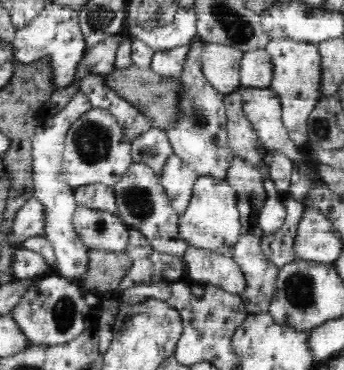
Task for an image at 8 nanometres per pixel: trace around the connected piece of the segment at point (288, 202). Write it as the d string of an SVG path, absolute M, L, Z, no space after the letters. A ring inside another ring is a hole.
M289 193L282 194L280 200L285 210L281 225L270 232L262 231L260 237L263 255L278 268L295 260L293 238L296 236L304 212L304 207Z

